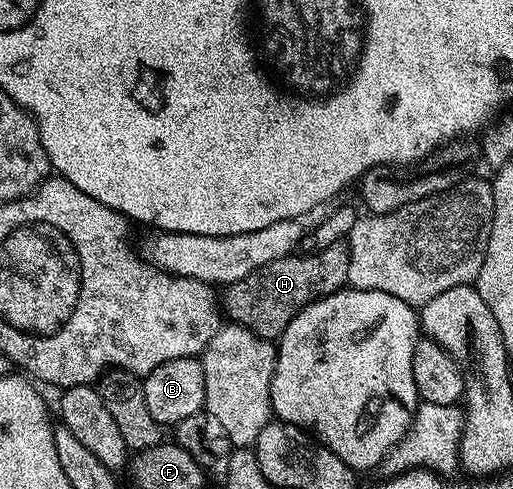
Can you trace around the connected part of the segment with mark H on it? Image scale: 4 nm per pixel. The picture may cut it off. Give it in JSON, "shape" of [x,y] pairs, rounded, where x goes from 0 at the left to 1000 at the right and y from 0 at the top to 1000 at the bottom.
{"shape":[[[676,497],[645,499],[622,509],[616,524],[585,524],[571,519],[558,528],[542,528],[534,536],[519,536],[495,560],[480,560],[464,577],[442,583],[433,597],[433,638],[450,661],[470,663],[485,671],[517,695],[536,697],[563,658],[587,638],[596,624],[626,605],[641,605],[659,597],[678,581]]]}

